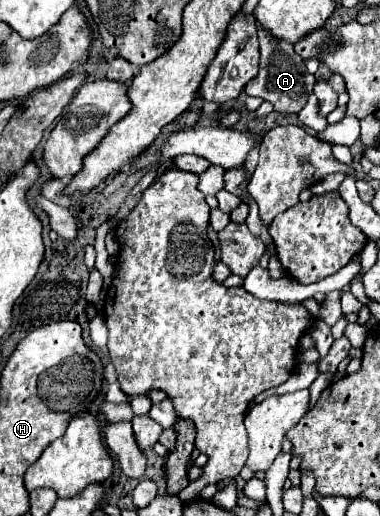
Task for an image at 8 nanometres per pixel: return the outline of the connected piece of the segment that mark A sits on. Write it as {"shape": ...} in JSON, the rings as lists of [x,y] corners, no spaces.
{"shape":[[[257,25],[259,31],[259,47],[261,47],[261,63],[259,73],[245,85],[247,95],[261,97],[265,101],[271,101],[275,111],[281,113],[299,113],[307,101],[307,95],[311,93],[315,85],[315,77],[305,69],[305,61],[293,51],[293,43],[289,41],[277,41],[275,37],[269,37],[261,25]]]}

